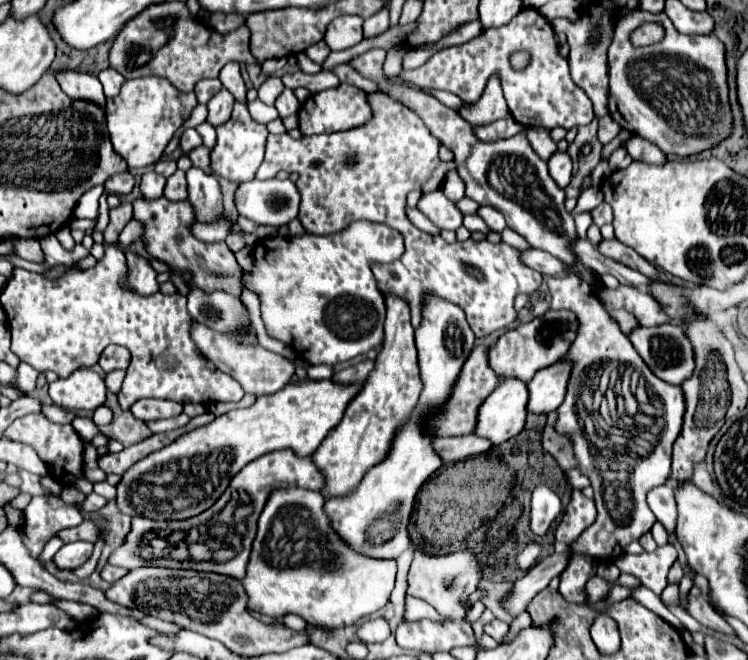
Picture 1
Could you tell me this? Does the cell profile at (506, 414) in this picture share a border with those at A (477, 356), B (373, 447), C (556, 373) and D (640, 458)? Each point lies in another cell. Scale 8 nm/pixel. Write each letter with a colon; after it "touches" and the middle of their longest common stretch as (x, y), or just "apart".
A: touches (481, 404)
B: apart
C: touches (528, 397)
D: apart

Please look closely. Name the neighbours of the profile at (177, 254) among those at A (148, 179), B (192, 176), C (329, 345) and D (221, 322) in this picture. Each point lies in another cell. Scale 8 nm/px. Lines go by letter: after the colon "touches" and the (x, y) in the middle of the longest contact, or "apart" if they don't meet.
A: touches (151, 198)
B: touches (192, 208)
C: touches (241, 280)
D: touches (213, 291)

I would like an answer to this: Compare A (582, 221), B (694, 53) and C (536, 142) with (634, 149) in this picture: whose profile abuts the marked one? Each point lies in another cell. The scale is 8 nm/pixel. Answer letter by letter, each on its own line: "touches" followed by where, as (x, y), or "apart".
A: apart
B: touches (652, 143)
C: apart

